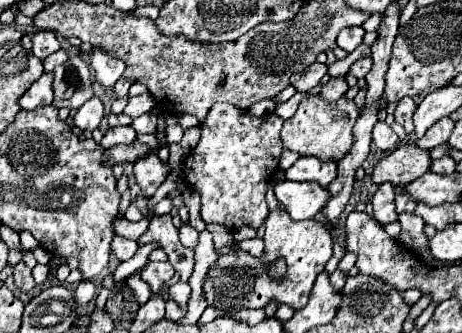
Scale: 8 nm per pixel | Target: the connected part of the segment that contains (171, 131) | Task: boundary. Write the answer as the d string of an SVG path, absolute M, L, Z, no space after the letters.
M166 114L166 134L167 140L170 143L180 143L183 130L178 126L175 115Z

